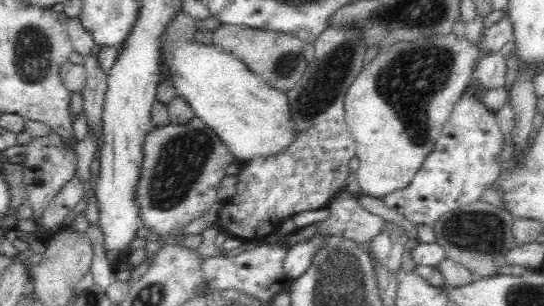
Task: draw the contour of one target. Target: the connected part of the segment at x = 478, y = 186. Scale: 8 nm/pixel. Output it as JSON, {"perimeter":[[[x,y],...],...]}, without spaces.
{"perimeter":[[[464,93],[459,99],[459,103],[451,111],[433,151],[425,157],[425,161],[423,161],[423,165],[421,165],[415,178],[412,179],[412,183],[406,189],[394,192],[382,199],[387,207],[401,214],[414,226],[427,226],[433,230],[437,221],[447,213],[459,212],[469,208],[472,204],[483,202],[486,192],[493,189],[502,175],[499,159],[501,159],[503,149],[505,149],[507,135],[498,126],[496,112],[489,111],[478,100],[478,97],[468,93]]]}

